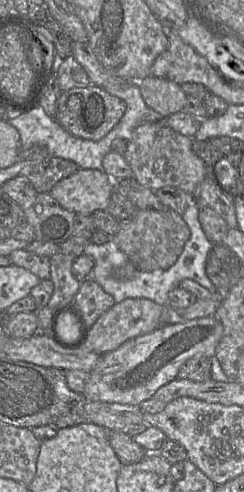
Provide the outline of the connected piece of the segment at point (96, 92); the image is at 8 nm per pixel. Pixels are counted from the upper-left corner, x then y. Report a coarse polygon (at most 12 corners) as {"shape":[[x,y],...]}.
{"shape":[[90,84],[62,92],[55,120],[98,141],[125,101]]}

